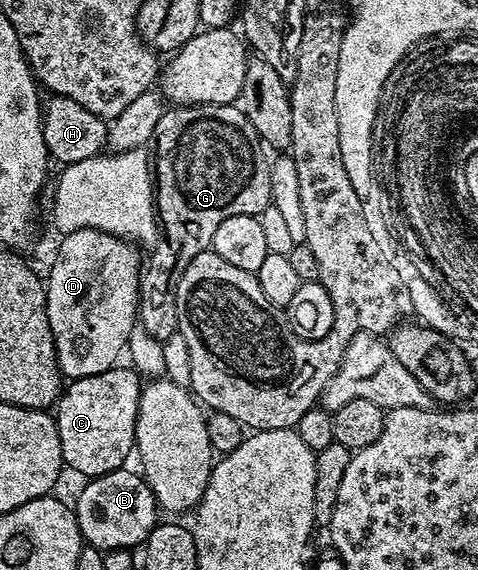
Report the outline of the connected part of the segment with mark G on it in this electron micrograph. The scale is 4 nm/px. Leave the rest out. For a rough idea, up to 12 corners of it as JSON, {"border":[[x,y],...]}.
{"border":[[232,103],[155,125],[161,236],[137,318],[178,332],[183,269],[227,217],[271,206],[270,160]]}

